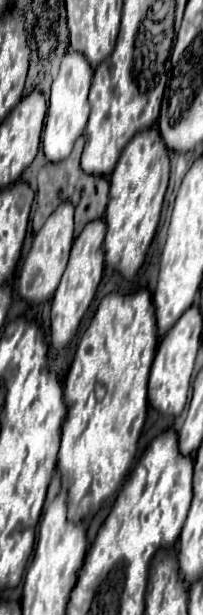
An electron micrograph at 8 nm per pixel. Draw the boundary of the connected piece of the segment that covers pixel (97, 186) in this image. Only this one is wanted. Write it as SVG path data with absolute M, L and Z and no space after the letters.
M77 138L75 148L71 152L69 158L61 160L59 164L45 164L37 176L37 210L33 216L33 230L37 232L41 228L41 224L49 218L49 214L63 202L63 200L71 200L73 206L77 208L77 234L83 230L83 226L95 218L101 218L105 214L105 206L107 206L107 194L109 194L109 182L103 176L91 176L91 174L83 174L83 170L79 168L79 156L83 150L83 142L85 138Z

